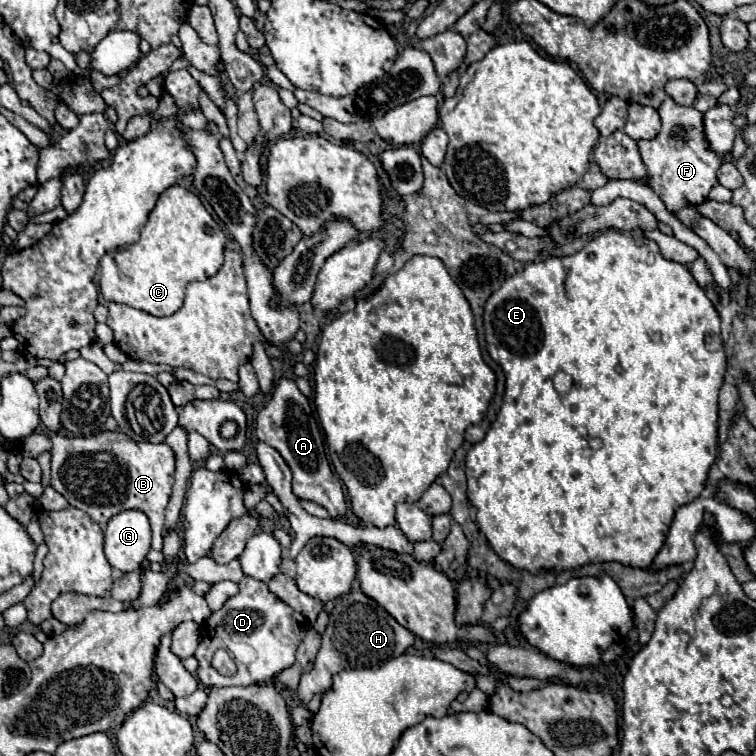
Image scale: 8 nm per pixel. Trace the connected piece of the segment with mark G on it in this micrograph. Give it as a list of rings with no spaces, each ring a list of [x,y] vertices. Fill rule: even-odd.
[[[124,510],[104,530],[104,554],[112,568],[138,570],[150,550],[150,522],[144,512]]]

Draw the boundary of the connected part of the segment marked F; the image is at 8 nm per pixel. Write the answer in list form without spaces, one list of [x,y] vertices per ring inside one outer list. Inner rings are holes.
[[[666,98],[658,114],[662,120],[660,134],[654,140],[640,140],[638,150],[650,172],[650,188],[662,198],[666,208],[676,214],[680,208],[702,204],[708,198],[710,188],[718,184],[716,170],[722,166],[722,158],[704,148],[702,112]]]

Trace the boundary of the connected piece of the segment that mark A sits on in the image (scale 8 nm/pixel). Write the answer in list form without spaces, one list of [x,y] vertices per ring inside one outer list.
[[[280,378],[270,402],[258,414],[256,436],[262,442],[276,448],[280,456],[286,460],[286,464],[294,474],[292,490],[300,500],[310,500],[320,506],[328,506],[328,512],[332,518],[342,518],[346,514],[348,506],[342,490],[342,480],[330,470],[330,464],[324,452],[324,434],[320,430],[318,420],[312,414],[308,398],[298,390],[294,380]]]

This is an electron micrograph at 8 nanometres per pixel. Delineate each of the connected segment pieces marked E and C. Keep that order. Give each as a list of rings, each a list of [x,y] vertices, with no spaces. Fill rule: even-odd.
[[[608,230],[604,232],[602,236],[590,240],[580,252],[572,254],[572,256],[554,256],[554,258],[548,258],[548,260],[536,260],[536,262],[530,262],[526,264],[526,268],[522,270],[522,274],[514,274],[510,276],[486,302],[484,306],[484,332],[486,332],[486,348],[492,356],[492,360],[496,364],[500,364],[500,368],[504,370],[504,376],[506,376],[506,392],[504,392],[504,402],[502,402],[502,408],[498,412],[498,418],[492,422],[486,438],[478,444],[474,444],[468,454],[466,454],[466,478],[468,478],[468,500],[472,502],[472,506],[476,508],[476,524],[480,528],[480,532],[486,536],[486,540],[490,542],[492,550],[508,564],[512,564],[514,568],[520,568],[520,570],[528,570],[530,574],[536,574],[540,570],[550,570],[550,572],[564,572],[564,570],[572,570],[572,568],[580,568],[584,564],[600,564],[600,562],[620,562],[624,566],[632,566],[632,568],[648,568],[652,564],[652,560],[656,558],[658,550],[662,548],[664,540],[666,540],[666,532],[672,524],[672,518],[674,518],[674,512],[676,508],[680,508],[682,504],[688,504],[688,502],[694,502],[700,492],[704,490],[704,482],[708,478],[708,470],[710,466],[716,462],[716,428],[718,428],[718,390],[724,382],[724,374],[726,374],[726,354],[724,354],[724,344],[722,344],[722,338],[720,338],[720,316],[714,308],[714,304],[708,300],[706,292],[696,284],[696,280],[692,278],[692,274],[686,270],[686,266],[678,264],[678,262],[670,262],[666,258],[662,258],[656,242],[650,242],[646,238],[634,238],[634,236],[626,236],[618,230]],[[558,370],[564,370],[566,374],[570,374],[574,378],[574,384],[572,384],[572,390],[564,396],[560,396],[556,390],[554,390],[554,384],[552,384],[552,376],[558,372]],[[592,438],[600,438],[602,440],[602,446],[598,450],[592,450],[590,448],[590,440]]]
[[[170,186],[160,194],[140,232],[140,240],[100,258],[100,292],[106,302],[120,302],[152,316],[170,316],[182,306],[188,282],[206,280],[220,270],[224,244],[224,232],[206,212],[200,198],[180,186]]]

